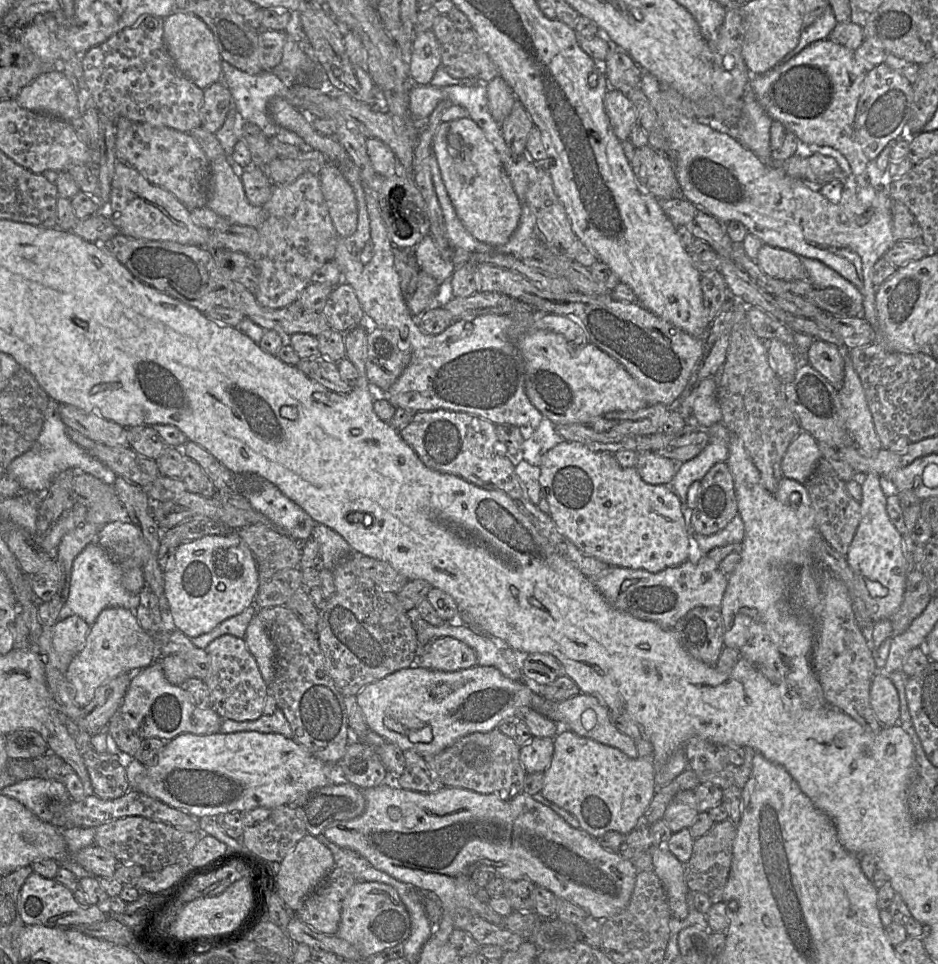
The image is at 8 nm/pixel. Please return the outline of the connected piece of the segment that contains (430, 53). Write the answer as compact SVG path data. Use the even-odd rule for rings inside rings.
M433 31L417 32L412 41L409 63L409 76L412 83L420 86L430 85L441 64L441 44Z

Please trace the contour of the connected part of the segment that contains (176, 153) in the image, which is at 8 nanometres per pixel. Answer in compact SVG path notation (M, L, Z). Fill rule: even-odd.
M125 117L116 121L117 160L135 168L150 183L171 192L189 211L206 206L211 162L189 134L168 127L155 127Z

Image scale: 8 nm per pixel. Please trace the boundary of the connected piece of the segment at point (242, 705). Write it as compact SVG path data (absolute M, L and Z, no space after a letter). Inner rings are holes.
M225 634L213 640L205 650L210 656L210 669L203 681L209 689L212 708L219 717L239 722L261 717L269 687L263 680L244 638Z

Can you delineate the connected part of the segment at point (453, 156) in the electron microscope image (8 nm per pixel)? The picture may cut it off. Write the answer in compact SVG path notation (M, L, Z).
M470 117L441 122L433 137L432 151L465 228L480 242L506 244L519 224L522 208L500 157L484 131Z

